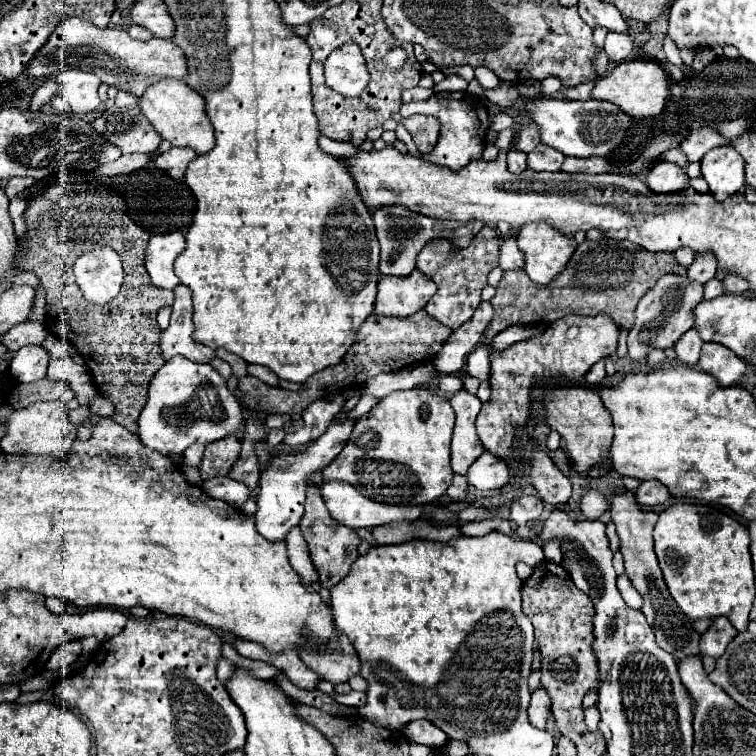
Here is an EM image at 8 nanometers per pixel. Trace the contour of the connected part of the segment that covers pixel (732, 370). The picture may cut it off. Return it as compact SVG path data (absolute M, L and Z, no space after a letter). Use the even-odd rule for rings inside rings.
M703 343L699 367L713 375L715 381L723 387L735 385L747 371L747 363L719 343Z

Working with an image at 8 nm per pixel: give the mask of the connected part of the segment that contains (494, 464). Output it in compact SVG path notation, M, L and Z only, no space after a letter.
M485 451L469 469L467 481L481 491L500 489L509 481L508 465L500 458Z

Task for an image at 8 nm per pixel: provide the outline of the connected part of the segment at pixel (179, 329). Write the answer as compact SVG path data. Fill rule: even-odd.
M177 285L173 291L175 291L175 303L171 313L171 325L167 331L161 333L159 347L163 349L167 361L175 355L183 355L195 363L209 363L215 357L215 349L209 349L193 341L191 289L185 285Z

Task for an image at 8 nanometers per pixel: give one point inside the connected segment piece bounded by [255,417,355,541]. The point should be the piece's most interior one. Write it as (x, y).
(282, 489)

